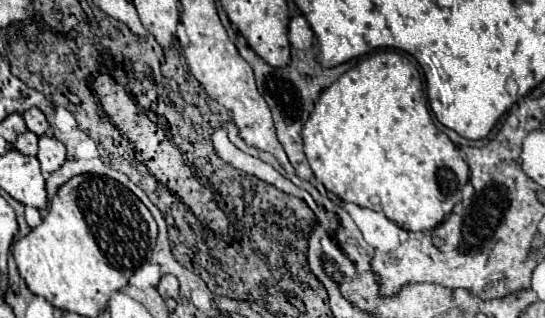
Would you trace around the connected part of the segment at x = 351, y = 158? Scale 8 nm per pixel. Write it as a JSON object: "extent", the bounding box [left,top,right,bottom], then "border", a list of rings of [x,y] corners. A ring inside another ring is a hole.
{"extent":[302,52,468,232],"border":[[[396,52],[370,54],[326,88],[302,126],[302,138],[308,164],[328,192],[344,202],[382,212],[408,232],[436,228],[462,200],[462,188],[468,182],[468,164],[450,138],[432,122],[416,66]]]}

